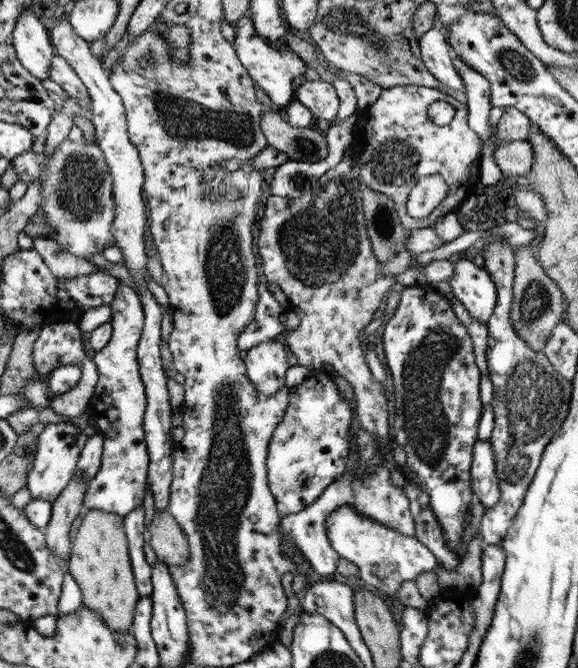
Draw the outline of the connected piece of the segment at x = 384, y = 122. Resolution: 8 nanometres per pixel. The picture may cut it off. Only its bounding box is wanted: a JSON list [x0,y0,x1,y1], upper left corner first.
[350,84,484,231]

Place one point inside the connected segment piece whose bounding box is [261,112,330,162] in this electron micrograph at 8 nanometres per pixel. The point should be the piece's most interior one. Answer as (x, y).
(308, 145)

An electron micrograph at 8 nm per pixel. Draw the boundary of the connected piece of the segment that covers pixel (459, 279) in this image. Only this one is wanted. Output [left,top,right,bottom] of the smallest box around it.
[448,259,497,324]

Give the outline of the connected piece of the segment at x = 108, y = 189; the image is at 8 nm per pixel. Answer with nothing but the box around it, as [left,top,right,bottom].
[11,138,117,261]

